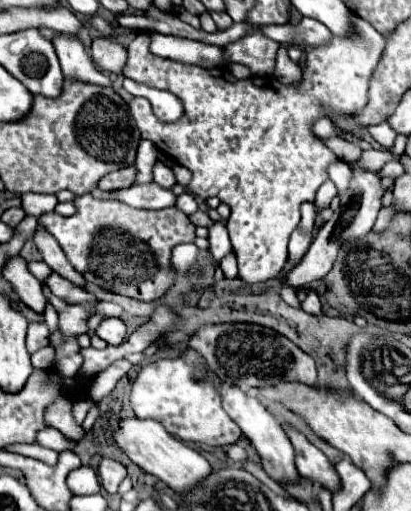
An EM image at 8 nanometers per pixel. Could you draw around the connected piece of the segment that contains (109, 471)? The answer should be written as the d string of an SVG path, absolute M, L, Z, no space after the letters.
M101 458L99 462L99 480L101 480L101 486L109 492L109 494L115 494L117 492L117 486L119 482L127 476L127 470L121 462L117 460L111 460L111 458Z

